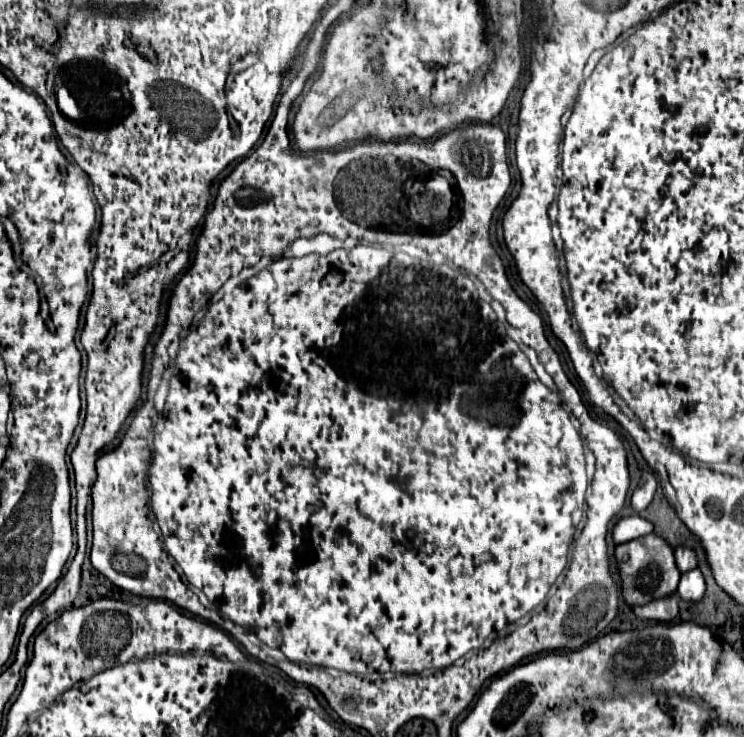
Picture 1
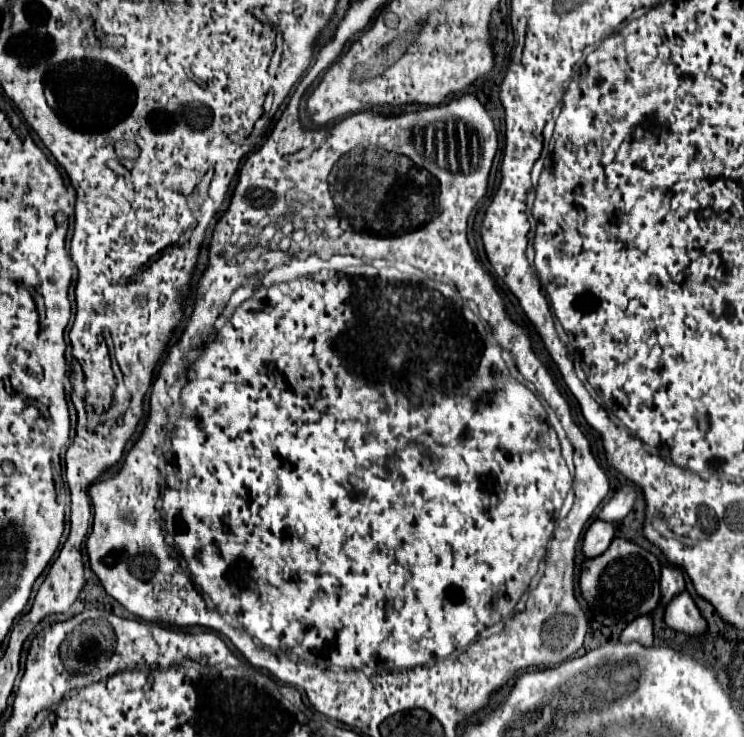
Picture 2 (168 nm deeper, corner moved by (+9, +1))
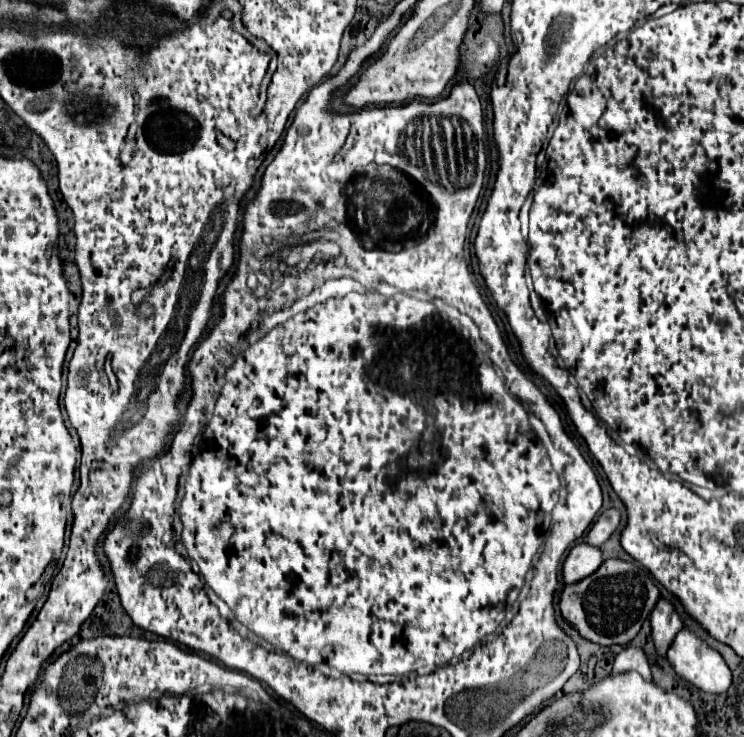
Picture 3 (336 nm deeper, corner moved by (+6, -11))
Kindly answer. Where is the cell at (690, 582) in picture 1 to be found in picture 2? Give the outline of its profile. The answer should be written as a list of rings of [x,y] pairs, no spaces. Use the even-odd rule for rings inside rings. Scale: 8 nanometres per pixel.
[[[683,592],[669,602],[663,620],[671,630],[687,634],[689,638],[699,638],[707,630],[707,622],[699,614],[699,608],[695,606],[689,592]]]

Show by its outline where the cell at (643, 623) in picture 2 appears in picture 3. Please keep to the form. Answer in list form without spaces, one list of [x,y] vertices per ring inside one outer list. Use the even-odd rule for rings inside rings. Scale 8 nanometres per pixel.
[[[626,646],[620,654],[616,654],[616,660],[614,660],[614,674],[618,672],[628,672],[628,670],[636,670],[644,676],[644,680],[650,680],[652,674],[650,674],[650,664],[648,664],[648,658],[644,654],[642,648],[638,646]]]

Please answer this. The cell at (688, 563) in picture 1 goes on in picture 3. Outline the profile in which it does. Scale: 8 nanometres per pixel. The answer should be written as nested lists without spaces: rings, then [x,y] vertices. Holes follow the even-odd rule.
[[[660,598],[658,604],[654,606],[654,610],[650,614],[650,624],[652,624],[652,638],[654,638],[654,644],[660,654],[666,654],[670,640],[684,626],[674,604],[666,598]]]

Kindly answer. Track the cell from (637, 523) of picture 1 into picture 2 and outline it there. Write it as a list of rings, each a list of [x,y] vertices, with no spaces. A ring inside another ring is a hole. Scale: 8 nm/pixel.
[[[595,520],[583,536],[583,556],[595,558],[595,556],[603,554],[609,548],[613,536],[615,536],[615,528],[611,522]]]

